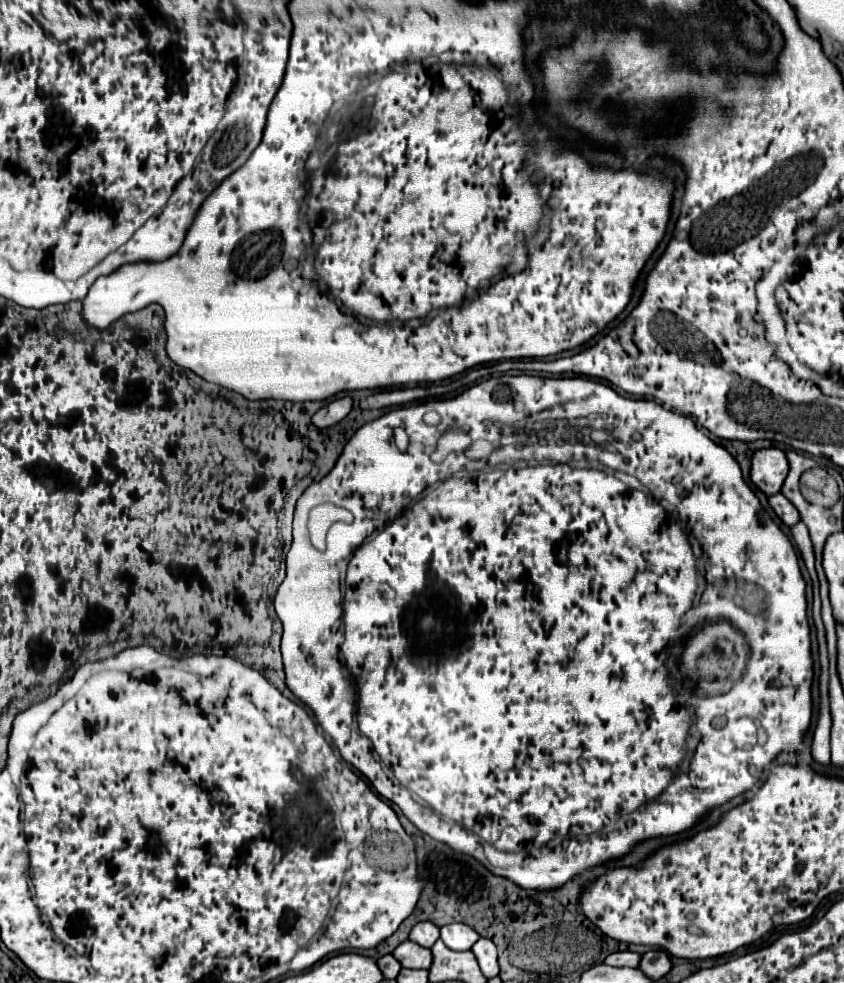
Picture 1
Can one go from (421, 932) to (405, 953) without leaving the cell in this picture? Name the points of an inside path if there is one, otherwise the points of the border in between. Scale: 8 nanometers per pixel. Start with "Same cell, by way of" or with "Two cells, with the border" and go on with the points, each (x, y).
Two cells, with the border (408, 939), (412, 940), (413, 942), (416, 942), (417, 944), (419, 944), (419, 946), (431, 949)

